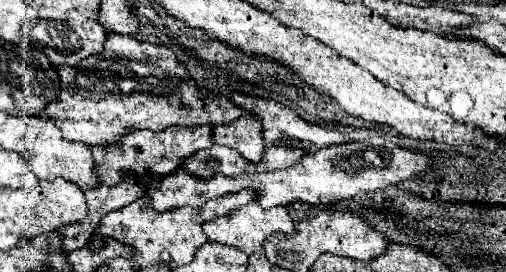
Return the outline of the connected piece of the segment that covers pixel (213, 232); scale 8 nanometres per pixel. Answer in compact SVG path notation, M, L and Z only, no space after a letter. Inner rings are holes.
M251 200L249 204L245 204L241 208L235 208L233 212L229 212L221 218L205 222L203 230L209 238L209 242L235 246L235 248L239 248L239 250L243 250L245 254L251 256L255 252L263 252L261 244L267 236L271 236L273 232L279 232L279 230L285 232L285 234L291 234L291 232L295 232L295 224L293 224L287 208L269 208L269 210L265 210L257 200Z

